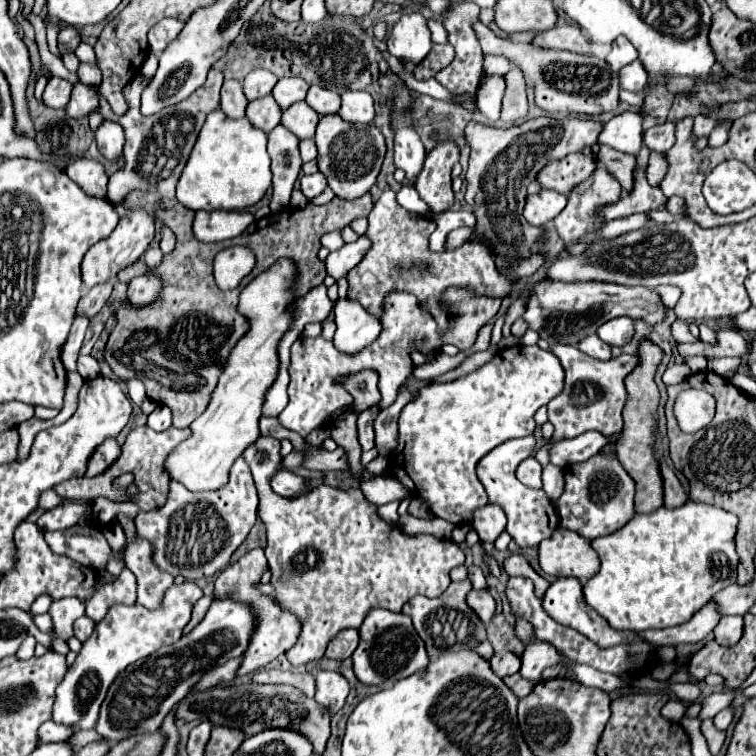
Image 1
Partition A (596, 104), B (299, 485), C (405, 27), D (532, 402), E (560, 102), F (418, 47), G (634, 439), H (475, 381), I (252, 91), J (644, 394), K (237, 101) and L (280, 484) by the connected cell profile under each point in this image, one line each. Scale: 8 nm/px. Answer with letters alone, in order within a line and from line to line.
A E
B L
C F
D H
G J
I
K

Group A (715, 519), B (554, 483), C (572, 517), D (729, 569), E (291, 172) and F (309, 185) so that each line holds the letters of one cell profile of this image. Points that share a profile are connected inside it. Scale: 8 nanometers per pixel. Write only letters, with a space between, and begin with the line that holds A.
A D
B
C
E
F

